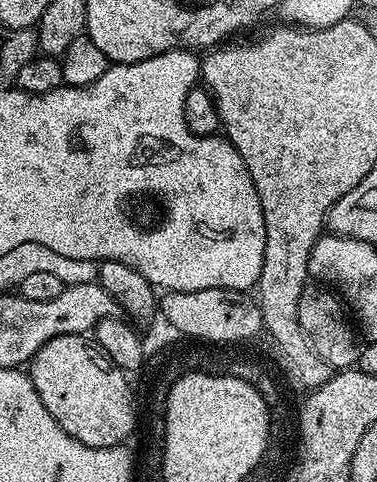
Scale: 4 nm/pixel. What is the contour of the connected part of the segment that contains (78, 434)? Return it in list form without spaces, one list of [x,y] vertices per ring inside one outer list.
[[[56,336],[51,338],[33,355],[31,361],[31,379],[43,406],[67,430],[73,440],[83,442],[92,448],[110,448],[116,444],[124,445],[125,439],[133,432],[135,422],[135,406],[133,410],[133,392],[129,389],[126,373],[117,368],[105,357],[104,352],[96,343],[90,342],[85,336]]]

